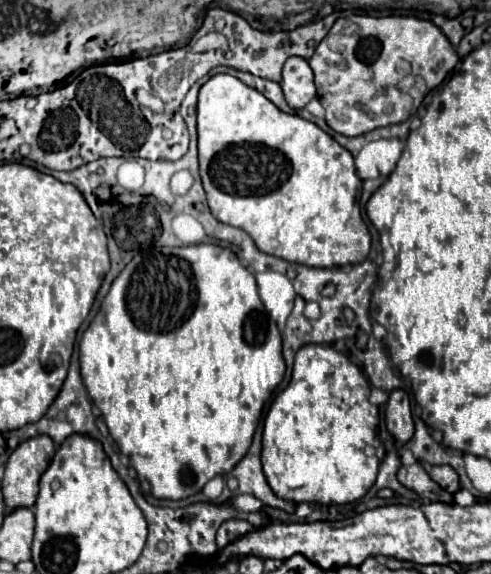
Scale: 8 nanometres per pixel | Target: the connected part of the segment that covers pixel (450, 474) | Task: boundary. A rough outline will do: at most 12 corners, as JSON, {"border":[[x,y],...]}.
{"border":[[434,465],[430,477],[448,493],[460,489],[456,471],[450,465]]}

